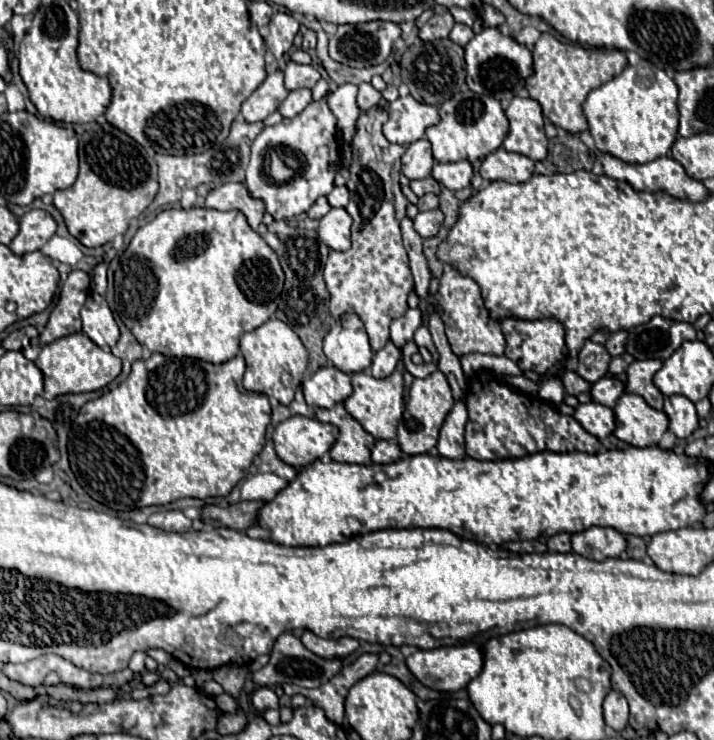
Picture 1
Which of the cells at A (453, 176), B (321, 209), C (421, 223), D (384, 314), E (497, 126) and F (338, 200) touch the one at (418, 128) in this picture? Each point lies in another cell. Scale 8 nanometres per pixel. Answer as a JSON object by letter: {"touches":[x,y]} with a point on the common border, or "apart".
{"A":"apart","B":"apart","C":"apart","D":{"touches":[393,142]},"E":{"touches":[434,124]},"F":"apart"}

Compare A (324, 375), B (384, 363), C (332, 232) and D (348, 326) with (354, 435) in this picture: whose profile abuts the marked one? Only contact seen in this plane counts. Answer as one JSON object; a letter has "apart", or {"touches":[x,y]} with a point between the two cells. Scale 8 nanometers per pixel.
{"A":{"touches":[329,407]},"B":"apart","C":"apart","D":"apart"}

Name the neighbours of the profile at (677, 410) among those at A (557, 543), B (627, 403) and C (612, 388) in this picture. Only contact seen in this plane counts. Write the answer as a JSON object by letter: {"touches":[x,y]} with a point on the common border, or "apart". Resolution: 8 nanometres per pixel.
{"A":"apart","B":{"touches":[667,418]},"C":"apart"}

